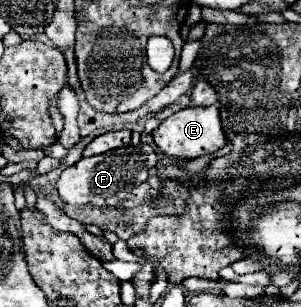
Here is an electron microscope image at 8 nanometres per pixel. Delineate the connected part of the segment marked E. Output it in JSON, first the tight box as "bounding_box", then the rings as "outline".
{"bounding_box":[152,104,226,160],"outline":[[[218,104],[206,106],[206,108],[184,108],[184,110],[178,110],[176,114],[172,114],[170,118],[166,118],[152,132],[152,138],[154,138],[156,150],[160,154],[174,156],[174,158],[186,158],[186,160],[218,152],[220,148],[226,146],[226,136],[222,132]]]}

